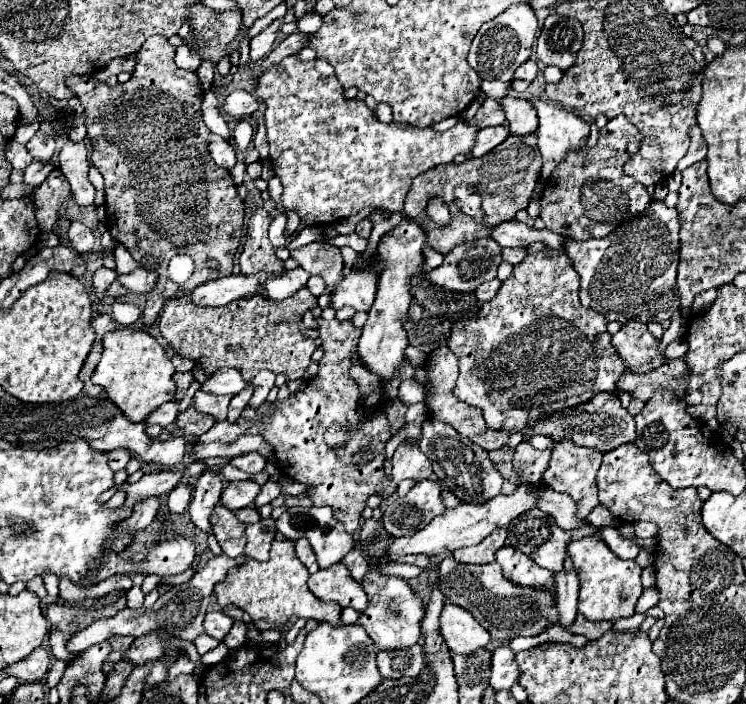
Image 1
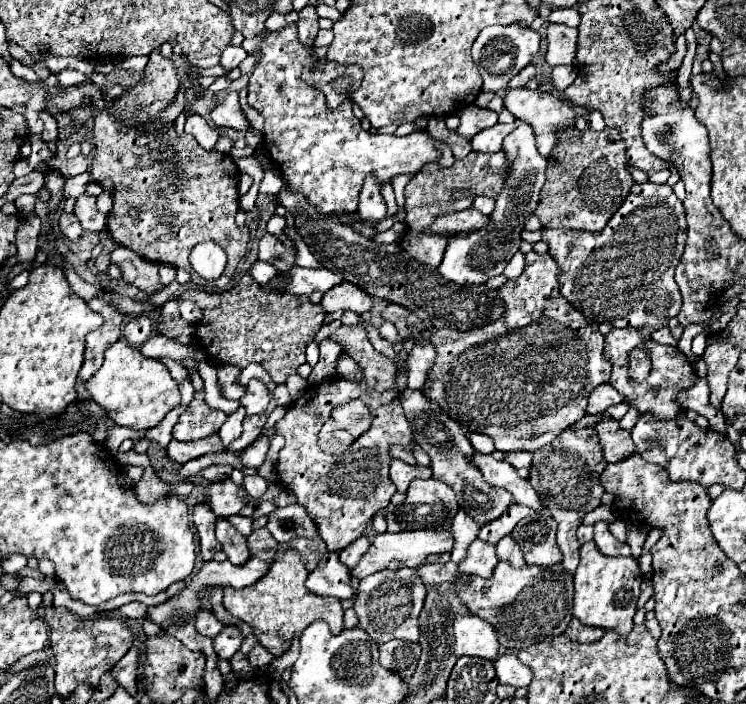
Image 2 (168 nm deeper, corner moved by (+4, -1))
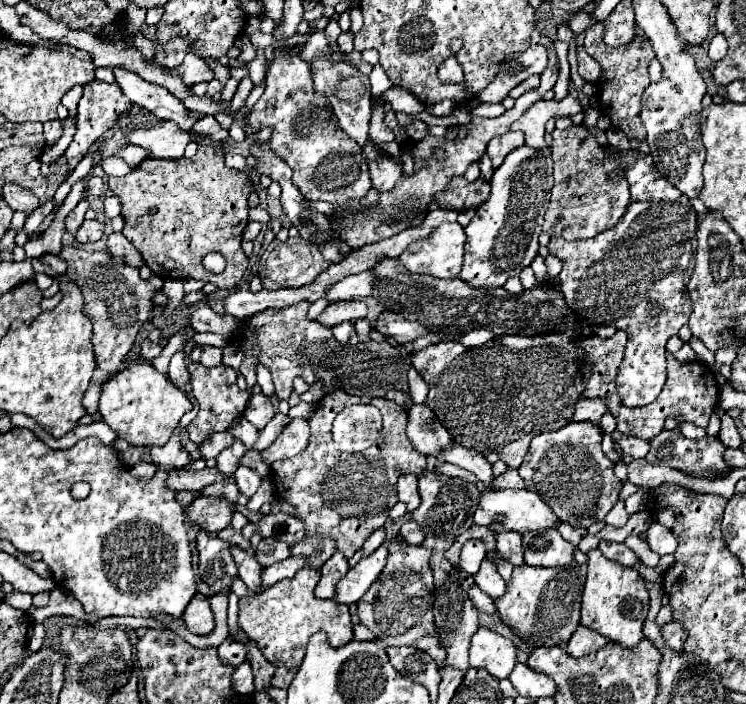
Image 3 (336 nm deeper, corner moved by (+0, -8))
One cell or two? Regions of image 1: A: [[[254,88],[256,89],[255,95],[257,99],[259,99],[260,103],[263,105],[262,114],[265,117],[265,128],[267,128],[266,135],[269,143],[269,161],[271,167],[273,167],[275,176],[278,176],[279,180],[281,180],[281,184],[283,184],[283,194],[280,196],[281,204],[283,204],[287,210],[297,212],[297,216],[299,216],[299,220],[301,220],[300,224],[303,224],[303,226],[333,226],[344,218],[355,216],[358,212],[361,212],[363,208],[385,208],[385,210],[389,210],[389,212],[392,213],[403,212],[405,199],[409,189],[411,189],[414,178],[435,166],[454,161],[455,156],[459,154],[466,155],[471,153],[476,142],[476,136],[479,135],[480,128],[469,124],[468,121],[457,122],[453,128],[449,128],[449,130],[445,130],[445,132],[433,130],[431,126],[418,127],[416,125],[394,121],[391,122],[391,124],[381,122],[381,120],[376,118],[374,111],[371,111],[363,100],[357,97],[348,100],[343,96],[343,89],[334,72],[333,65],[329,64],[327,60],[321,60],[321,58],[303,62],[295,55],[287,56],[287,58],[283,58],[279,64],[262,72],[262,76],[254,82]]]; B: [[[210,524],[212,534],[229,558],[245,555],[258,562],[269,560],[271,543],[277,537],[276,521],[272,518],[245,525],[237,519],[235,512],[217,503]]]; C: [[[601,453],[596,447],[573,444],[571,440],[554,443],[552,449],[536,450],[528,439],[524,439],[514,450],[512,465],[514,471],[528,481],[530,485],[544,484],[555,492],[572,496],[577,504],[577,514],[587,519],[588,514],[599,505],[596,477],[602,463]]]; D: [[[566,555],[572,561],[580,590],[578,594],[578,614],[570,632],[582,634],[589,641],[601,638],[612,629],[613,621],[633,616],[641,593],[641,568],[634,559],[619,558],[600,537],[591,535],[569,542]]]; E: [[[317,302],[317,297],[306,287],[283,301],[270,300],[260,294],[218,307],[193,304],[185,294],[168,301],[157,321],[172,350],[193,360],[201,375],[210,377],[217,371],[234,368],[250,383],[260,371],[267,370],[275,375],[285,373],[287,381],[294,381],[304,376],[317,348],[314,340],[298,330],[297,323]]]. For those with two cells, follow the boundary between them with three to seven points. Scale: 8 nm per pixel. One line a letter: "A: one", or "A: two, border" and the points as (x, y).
A: one
B: two, border (246, 525), (244, 527), (246, 539), (243, 548), (244, 554)
C: two, border (552, 449), (548, 464), (542, 472), (542, 483)
D: two, border (578, 613), (580, 612), (590, 620), (612, 621)
E: one

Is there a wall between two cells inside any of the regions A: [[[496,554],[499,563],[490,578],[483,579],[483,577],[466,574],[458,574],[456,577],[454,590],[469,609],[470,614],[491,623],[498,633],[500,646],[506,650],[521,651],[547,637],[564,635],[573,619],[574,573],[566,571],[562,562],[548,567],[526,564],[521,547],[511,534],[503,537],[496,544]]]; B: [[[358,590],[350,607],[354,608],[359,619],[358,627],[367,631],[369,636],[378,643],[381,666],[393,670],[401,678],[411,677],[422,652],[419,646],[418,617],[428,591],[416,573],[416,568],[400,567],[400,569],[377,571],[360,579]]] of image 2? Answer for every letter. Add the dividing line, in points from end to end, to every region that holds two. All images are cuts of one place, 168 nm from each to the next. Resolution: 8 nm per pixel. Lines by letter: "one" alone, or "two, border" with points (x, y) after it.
A: two, border (499, 561), (505, 560), (515, 567), (525, 564)
B: two, border (418, 642), (393, 638), (378, 644)

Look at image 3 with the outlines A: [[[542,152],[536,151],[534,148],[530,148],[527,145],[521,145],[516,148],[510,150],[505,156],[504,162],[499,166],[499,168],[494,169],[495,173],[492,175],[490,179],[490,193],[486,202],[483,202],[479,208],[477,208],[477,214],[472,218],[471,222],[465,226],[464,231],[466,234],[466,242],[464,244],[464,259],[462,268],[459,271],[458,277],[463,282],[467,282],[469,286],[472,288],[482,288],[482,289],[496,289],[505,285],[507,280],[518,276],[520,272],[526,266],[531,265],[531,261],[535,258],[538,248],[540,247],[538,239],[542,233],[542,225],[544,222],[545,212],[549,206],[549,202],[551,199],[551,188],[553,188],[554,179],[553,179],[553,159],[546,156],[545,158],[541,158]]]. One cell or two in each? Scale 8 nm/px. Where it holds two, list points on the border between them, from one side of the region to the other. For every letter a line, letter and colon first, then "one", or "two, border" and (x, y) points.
A: one

